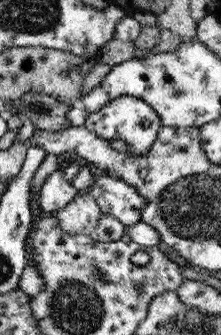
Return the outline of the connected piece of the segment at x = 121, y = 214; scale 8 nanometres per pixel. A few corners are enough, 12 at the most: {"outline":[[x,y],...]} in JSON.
{"outline":[[96,173],[88,194],[123,227],[140,220],[144,200],[115,173]]}

